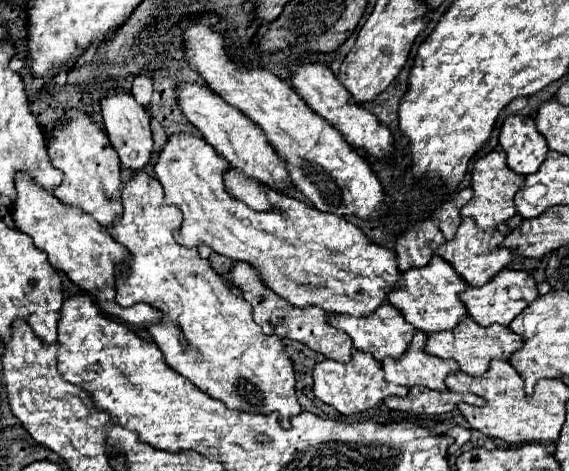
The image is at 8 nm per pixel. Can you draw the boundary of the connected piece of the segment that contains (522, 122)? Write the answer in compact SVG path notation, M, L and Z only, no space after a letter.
M517 113L503 121L499 143L507 153L507 165L519 175L535 173L549 151L545 137L535 127L535 121Z

